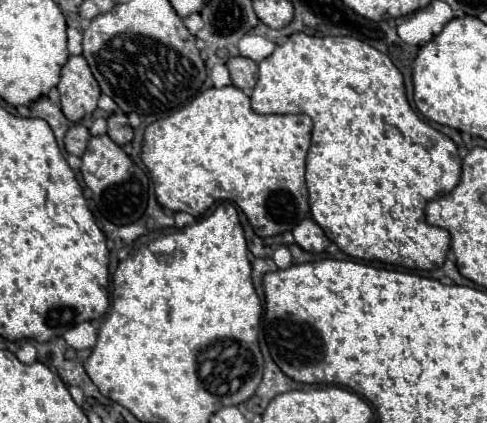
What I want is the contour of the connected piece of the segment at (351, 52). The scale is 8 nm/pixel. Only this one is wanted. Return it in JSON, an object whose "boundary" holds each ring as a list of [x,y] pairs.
{"boundary":[[[305,32],[291,34],[287,42],[279,44],[271,56],[267,56],[263,62],[259,62],[259,80],[251,94],[251,108],[257,114],[307,114],[313,120],[313,138],[311,148],[307,154],[307,190],[309,190],[309,204],[311,204],[311,216],[313,220],[325,230],[325,236],[333,240],[345,254],[361,260],[379,260],[387,264],[395,264],[397,267],[409,268],[409,270],[433,270],[443,266],[445,256],[451,248],[451,236],[445,228],[435,228],[427,224],[425,220],[425,206],[439,198],[449,194],[461,180],[461,158],[457,152],[455,142],[423,122],[409,106],[403,86],[403,76],[397,70],[397,66],[391,62],[391,58],[367,42],[361,42],[351,36],[307,36]]]}

